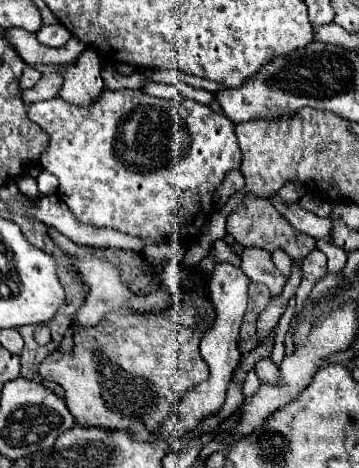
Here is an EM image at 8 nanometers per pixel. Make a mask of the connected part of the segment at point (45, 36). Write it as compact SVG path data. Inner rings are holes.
M62 24L42 26L42 28L36 32L36 38L38 38L38 42L42 42L44 46L58 48L58 46L62 46L62 44L66 44L66 42L68 42L70 32L68 32Z

